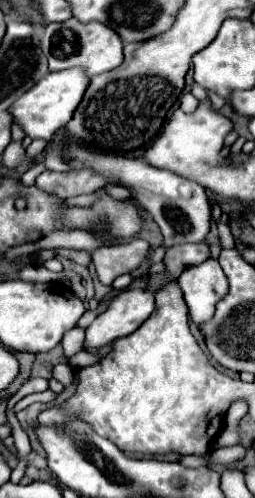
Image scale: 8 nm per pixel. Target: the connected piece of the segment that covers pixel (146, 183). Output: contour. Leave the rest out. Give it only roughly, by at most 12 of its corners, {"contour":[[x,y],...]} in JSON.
{"contour":[[70,146],[68,158],[132,190],[164,244],[202,242],[212,206],[194,180],[142,158]]}

